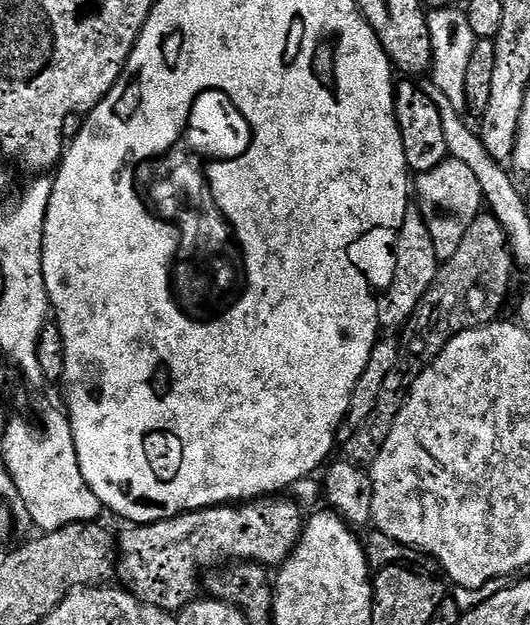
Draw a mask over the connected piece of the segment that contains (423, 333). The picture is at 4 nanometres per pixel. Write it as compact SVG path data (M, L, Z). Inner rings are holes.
M481 212L474 224L470 224L466 236L462 236L458 252L442 263L434 284L426 290L426 295L399 335L398 364L390 376L386 376L382 392L378 392L378 404L372 417L364 421L360 430L353 430L350 440L343 443L343 457L347 461L371 464L386 445L394 428L394 419L406 404L418 376L426 372L428 365L444 351L450 340L454 340L454 336L487 325L499 317L496 298L500 302L507 300L508 289L512 286L512 270L514 261L507 232L491 212Z

